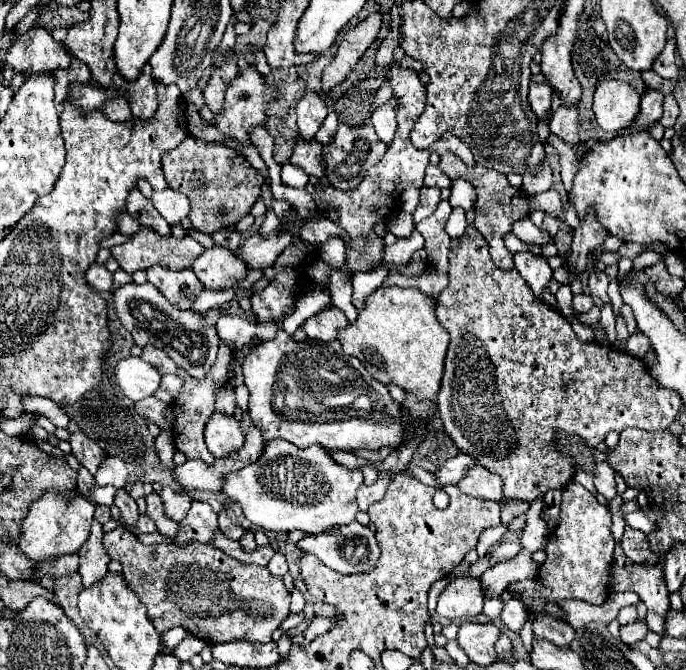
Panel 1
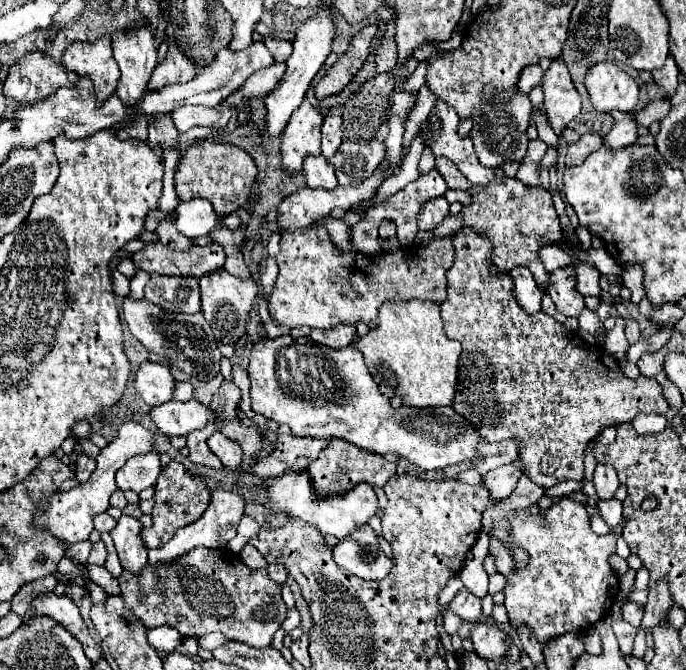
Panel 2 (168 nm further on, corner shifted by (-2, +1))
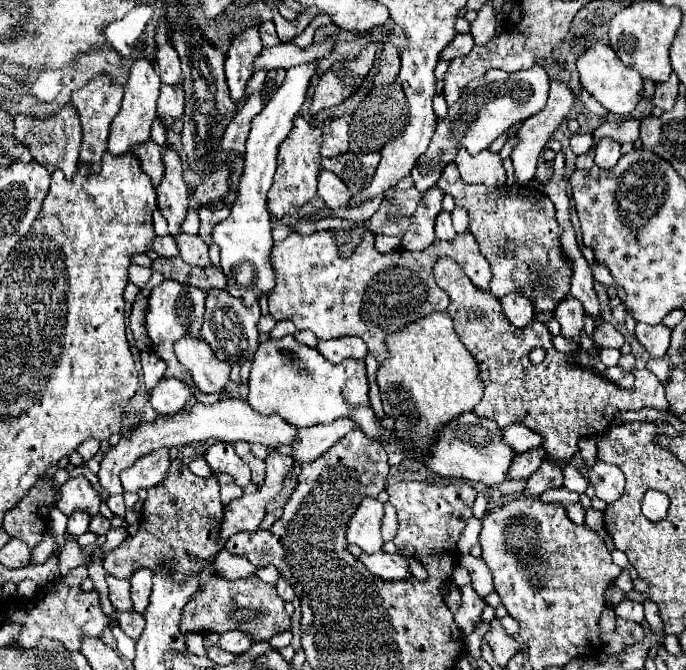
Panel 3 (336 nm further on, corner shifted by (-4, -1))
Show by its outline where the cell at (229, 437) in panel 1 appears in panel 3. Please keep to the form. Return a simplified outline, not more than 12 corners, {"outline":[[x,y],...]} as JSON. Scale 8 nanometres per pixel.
{"outline":[[211,444],[205,460],[213,472],[227,472],[245,488],[249,466],[231,444]]}

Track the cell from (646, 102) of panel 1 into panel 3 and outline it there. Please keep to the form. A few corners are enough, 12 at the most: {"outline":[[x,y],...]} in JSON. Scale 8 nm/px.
{"outline":[[603,138],[597,144],[595,164],[613,168],[621,156],[621,144]]}

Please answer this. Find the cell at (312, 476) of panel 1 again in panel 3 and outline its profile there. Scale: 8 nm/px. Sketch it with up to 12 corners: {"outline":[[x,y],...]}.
{"outline":[[363,500],[347,524],[347,544],[381,552],[383,504]]}

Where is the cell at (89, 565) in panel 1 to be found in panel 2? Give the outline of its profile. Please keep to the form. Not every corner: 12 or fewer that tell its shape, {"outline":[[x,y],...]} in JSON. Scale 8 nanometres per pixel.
{"outline":[[87,566],[91,580],[111,596],[119,594],[119,580],[105,566]]}

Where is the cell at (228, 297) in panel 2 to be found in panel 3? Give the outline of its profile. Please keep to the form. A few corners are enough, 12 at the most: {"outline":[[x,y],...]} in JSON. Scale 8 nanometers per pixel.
{"outline":[[227,290],[205,298],[201,336],[231,366],[259,346],[259,302]]}

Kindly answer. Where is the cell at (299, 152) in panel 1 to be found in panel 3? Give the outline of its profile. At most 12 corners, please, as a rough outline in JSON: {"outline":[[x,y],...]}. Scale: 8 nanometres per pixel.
{"outline":[[319,172],[317,194],[329,208],[347,208],[353,196],[333,172]]}

